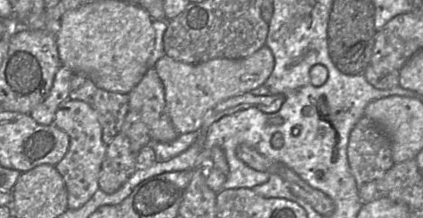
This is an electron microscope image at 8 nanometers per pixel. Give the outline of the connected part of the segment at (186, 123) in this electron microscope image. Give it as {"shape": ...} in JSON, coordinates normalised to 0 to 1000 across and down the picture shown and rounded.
{"shape":[[[622,206],[579,266],[506,266],[463,294],[416,280],[388,252],[362,307],[385,381],[404,555],[423,615],[440,615],[470,601],[489,514],[515,472],[622,390],[648,312],[648,257]]]}

